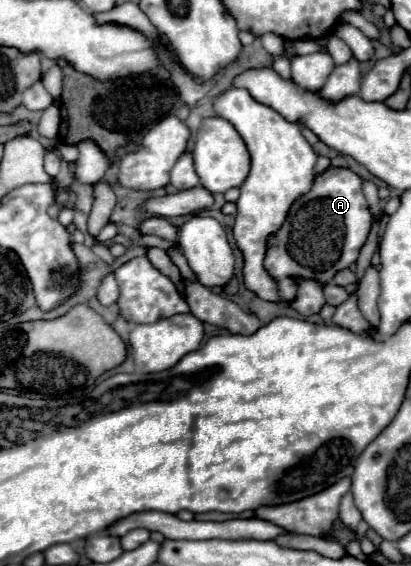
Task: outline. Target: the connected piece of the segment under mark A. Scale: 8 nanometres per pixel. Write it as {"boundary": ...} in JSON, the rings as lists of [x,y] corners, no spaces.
{"boundary":[[[328,168],[316,176],[308,194],[292,204],[284,226],[270,238],[264,260],[266,270],[276,278],[282,306],[296,296],[296,276],[314,278],[326,286],[338,270],[356,262],[370,232],[372,216],[362,194],[362,180],[350,168]]]}

